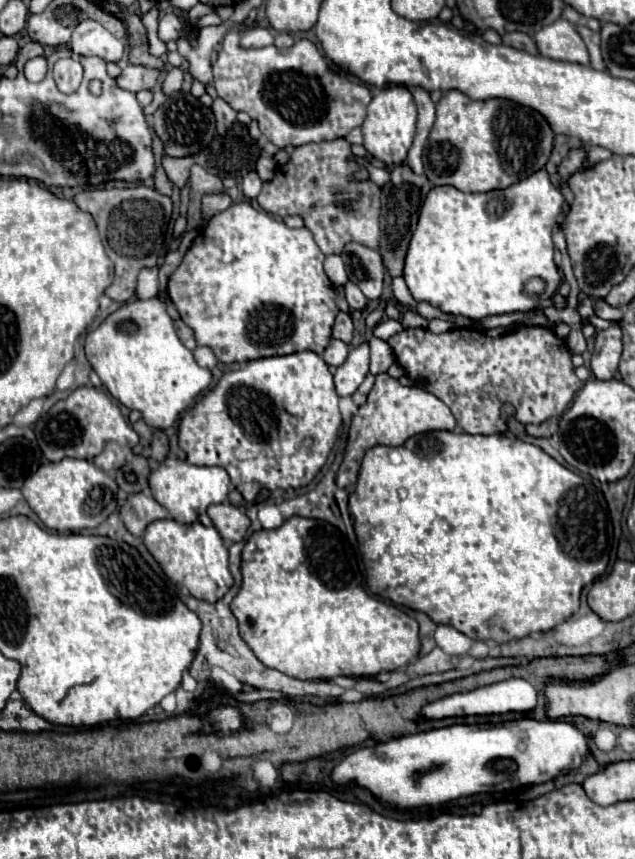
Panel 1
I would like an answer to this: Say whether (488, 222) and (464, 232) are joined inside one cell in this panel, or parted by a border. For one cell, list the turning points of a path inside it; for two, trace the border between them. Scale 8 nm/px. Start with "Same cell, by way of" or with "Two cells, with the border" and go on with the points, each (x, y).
Same cell, by way of (477, 232)

